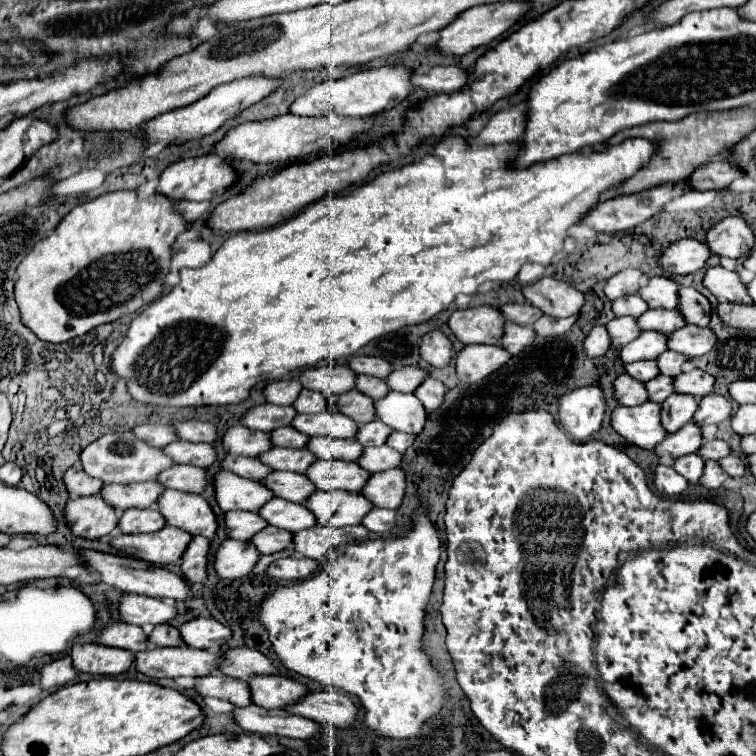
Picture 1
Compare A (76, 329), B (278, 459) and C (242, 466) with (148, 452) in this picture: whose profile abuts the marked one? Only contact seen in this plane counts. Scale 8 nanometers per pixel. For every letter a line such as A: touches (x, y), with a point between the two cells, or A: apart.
A: apart
B: apart
C: apart

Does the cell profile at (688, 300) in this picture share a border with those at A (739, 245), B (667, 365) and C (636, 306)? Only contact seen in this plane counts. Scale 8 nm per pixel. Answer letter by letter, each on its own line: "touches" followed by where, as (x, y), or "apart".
A: apart
B: apart
C: apart

